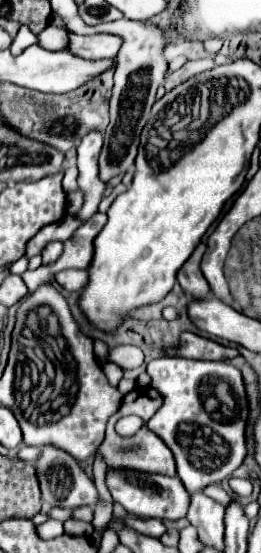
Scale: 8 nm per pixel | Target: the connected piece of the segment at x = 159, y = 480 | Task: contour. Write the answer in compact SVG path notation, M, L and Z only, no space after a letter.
M110 470L106 472L106 484L112 492L114 502L122 504L130 514L140 518L158 518L158 520L180 520L186 518L190 496L184 490L180 478L170 478L162 474L144 474L134 470Z

